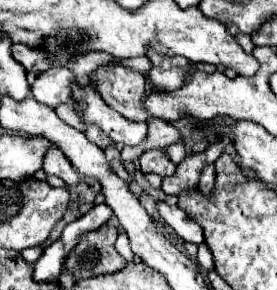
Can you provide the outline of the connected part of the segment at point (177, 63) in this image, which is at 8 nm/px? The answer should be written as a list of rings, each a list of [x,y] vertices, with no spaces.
[[[148,48],[146,54],[152,62],[152,70],[146,74],[146,78],[154,87],[162,91],[173,91],[180,88],[187,75],[200,71],[212,74],[217,67],[211,64],[193,63],[181,56],[167,56]]]

